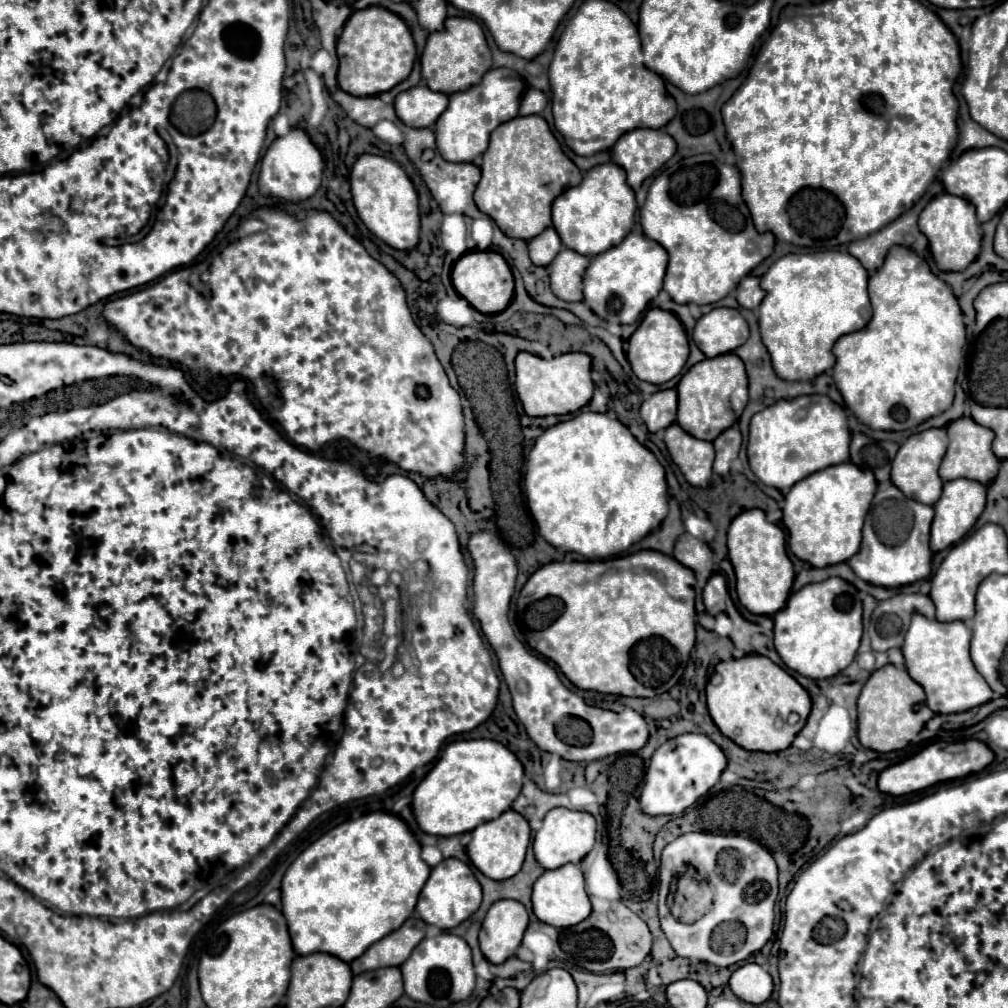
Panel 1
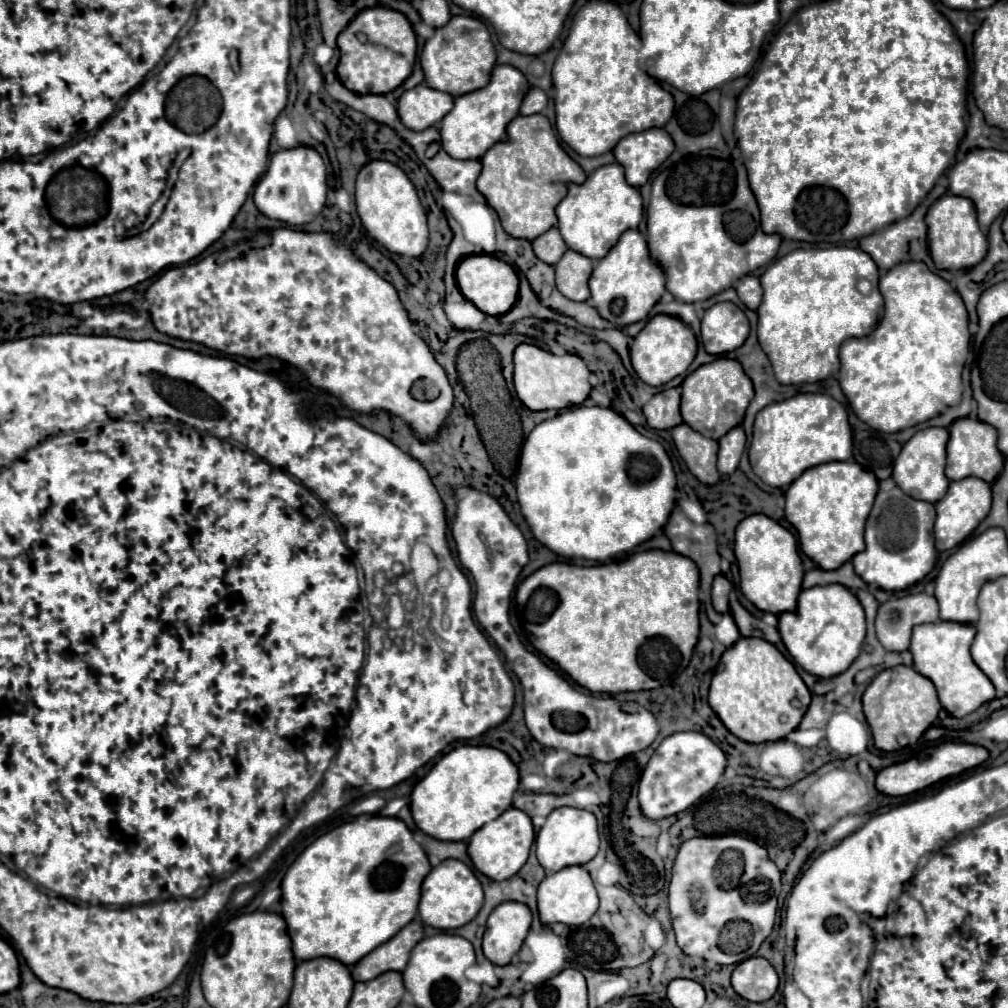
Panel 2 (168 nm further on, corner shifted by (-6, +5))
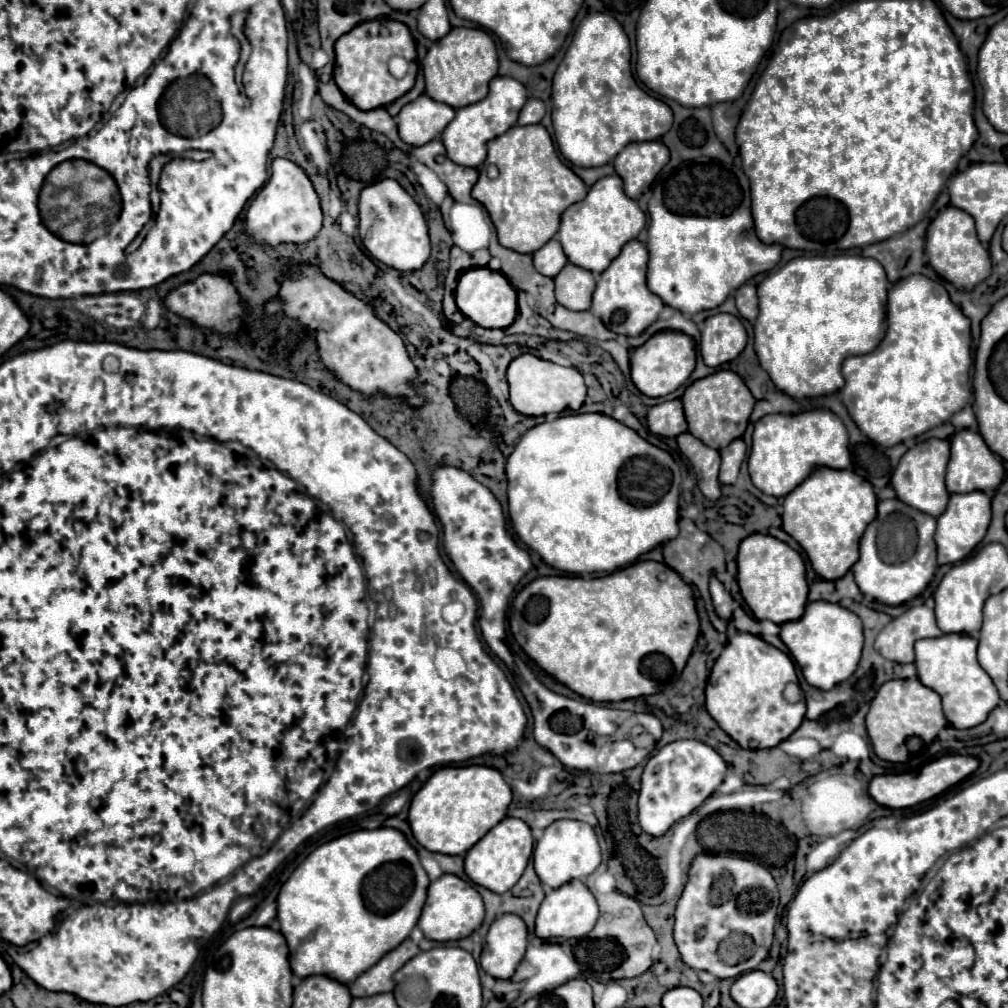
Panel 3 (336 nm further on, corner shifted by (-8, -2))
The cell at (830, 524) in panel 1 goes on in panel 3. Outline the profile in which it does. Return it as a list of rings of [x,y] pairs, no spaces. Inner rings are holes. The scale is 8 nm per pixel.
[[[817,469],[783,501],[783,531],[807,553],[813,569],[827,581],[841,579],[859,559],[859,539],[875,519],[877,497],[869,481],[853,471]]]

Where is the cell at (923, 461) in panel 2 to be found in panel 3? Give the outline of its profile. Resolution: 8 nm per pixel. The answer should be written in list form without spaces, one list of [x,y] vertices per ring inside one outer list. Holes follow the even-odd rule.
[[[929,439],[911,447],[899,461],[897,469],[891,475],[891,487],[897,493],[897,499],[903,503],[931,515],[939,517],[947,507],[949,493],[945,489],[945,469],[949,461],[949,441],[945,439]]]

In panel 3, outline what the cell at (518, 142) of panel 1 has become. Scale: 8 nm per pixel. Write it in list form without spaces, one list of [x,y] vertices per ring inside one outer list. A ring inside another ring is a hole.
[[[515,125],[511,127],[507,133],[495,137],[495,141],[489,141],[489,155],[485,159],[485,163],[479,169],[479,181],[475,183],[471,197],[477,199],[489,213],[495,229],[497,229],[497,239],[499,245],[517,251],[517,253],[535,253],[537,249],[541,249],[551,237],[555,237],[555,233],[559,231],[559,221],[561,221],[561,213],[581,201],[587,195],[587,187],[585,183],[567,167],[561,163],[561,159],[555,153],[551,135],[547,133],[547,129],[543,125]],[[495,165],[499,169],[499,175],[495,179],[489,179],[487,175],[487,167]]]

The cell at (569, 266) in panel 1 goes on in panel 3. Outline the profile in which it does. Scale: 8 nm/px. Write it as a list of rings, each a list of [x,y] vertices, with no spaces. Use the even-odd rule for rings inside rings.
[[[567,263],[553,281],[559,305],[571,311],[587,311],[591,307],[591,295],[595,291],[595,277],[591,271]]]

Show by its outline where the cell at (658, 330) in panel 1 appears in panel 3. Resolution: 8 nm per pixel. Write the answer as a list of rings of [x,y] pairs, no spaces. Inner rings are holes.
[[[659,331],[631,355],[631,379],[647,397],[665,397],[679,389],[695,369],[695,343],[679,331]]]

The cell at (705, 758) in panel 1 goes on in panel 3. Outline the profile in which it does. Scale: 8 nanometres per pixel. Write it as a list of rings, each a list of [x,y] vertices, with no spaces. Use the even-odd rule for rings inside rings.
[[[673,741],[661,747],[645,765],[639,791],[639,825],[651,837],[661,837],[669,827],[697,809],[723,781],[727,763],[701,741]]]

